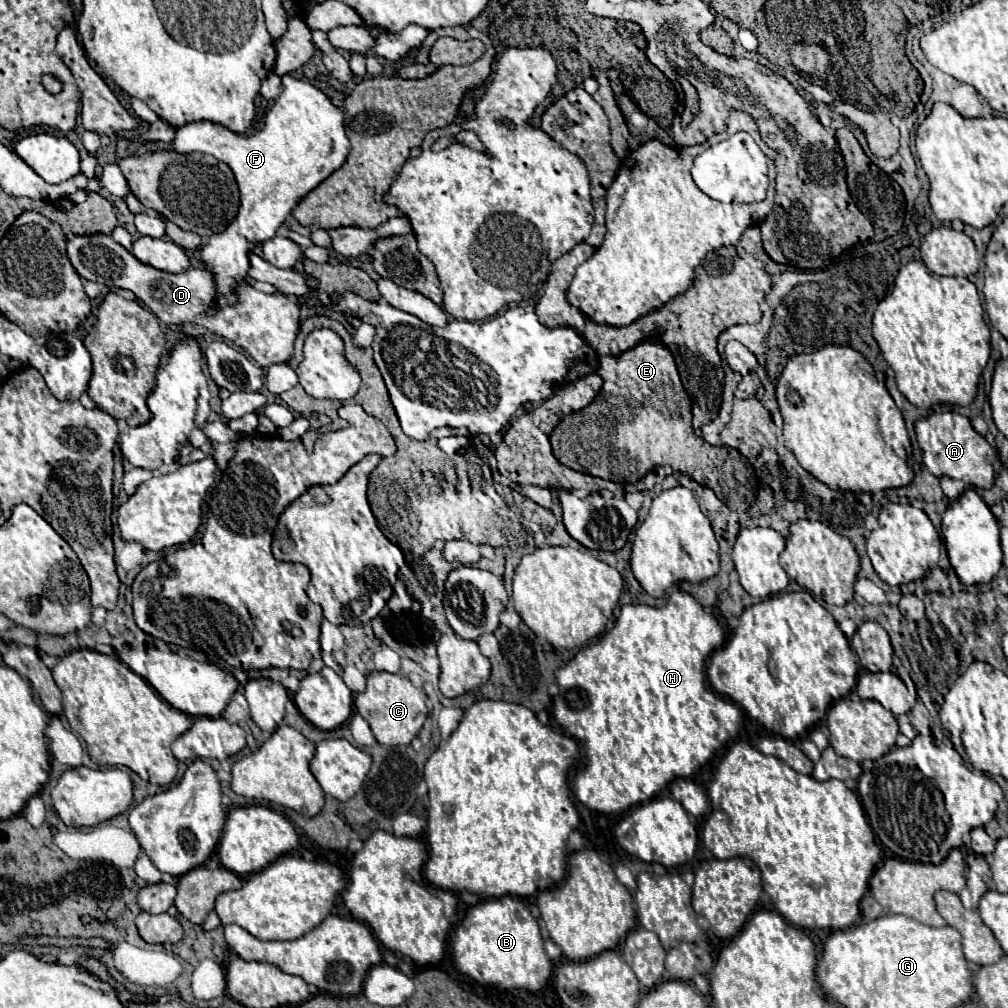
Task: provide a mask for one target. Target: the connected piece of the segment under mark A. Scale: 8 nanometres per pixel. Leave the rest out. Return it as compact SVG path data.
M938 411L932 413L930 417L916 421L914 429L916 429L916 441L924 453L924 465L932 475L936 477L946 475L952 479L960 479L970 487L982 487L982 489L992 487L996 451L980 433L974 431L968 417L952 411L944 411L944 413Z

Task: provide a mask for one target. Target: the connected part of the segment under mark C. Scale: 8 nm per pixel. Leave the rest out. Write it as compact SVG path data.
M380 671L368 673L366 689L356 695L354 707L368 721L376 741L388 747L408 745L418 735L428 717L428 697L424 689L414 687L410 679L404 675L392 675Z

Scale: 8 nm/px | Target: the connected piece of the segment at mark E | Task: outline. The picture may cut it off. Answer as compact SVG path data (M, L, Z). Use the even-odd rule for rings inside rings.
M656 337L642 341L638 347L616 357L600 355L600 367L596 373L604 379L604 387L600 389L600 395L582 411L566 415L550 437L552 447L554 447L554 457L560 463L576 471L596 475L614 483L634 483L642 479L654 467L658 467L655 463L660 463L662 467L670 465L672 469L682 471L684 475L690 475L697 483L711 488L718 499L734 511L746 511L756 501L758 477L750 461L742 457L736 449L708 444L692 429L690 399L682 387L674 357Z

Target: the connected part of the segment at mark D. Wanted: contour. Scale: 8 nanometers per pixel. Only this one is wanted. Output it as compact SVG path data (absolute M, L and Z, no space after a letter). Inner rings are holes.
M70 235L68 257L80 277L106 285L110 289L120 287L132 291L166 325L198 323L208 331L242 347L264 369L270 367L272 363L290 363L294 355L294 339L300 329L300 307L296 297L286 297L282 293L268 295L256 291L248 283L238 283L238 301L234 305L218 307L216 283L212 271L208 271L206 267L188 269L176 275L158 271L150 265L140 263L130 251L118 245L110 235L82 235L82 237ZM282 329L288 329L286 335L282 333Z

